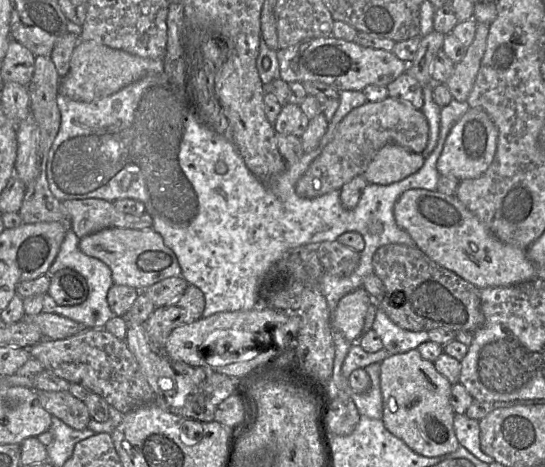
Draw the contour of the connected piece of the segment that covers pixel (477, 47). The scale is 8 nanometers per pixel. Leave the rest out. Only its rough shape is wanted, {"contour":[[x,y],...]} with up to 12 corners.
{"contour":[[489,24],[444,83],[454,100],[467,100],[486,50]]}

